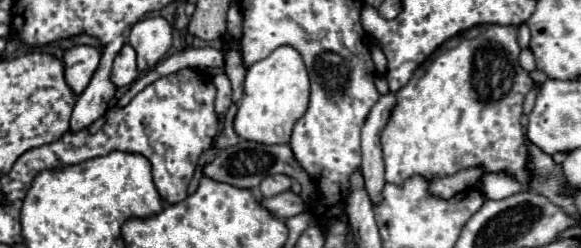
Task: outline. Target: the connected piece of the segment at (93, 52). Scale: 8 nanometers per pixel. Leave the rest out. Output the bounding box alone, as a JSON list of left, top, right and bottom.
[65,46,101,94]

